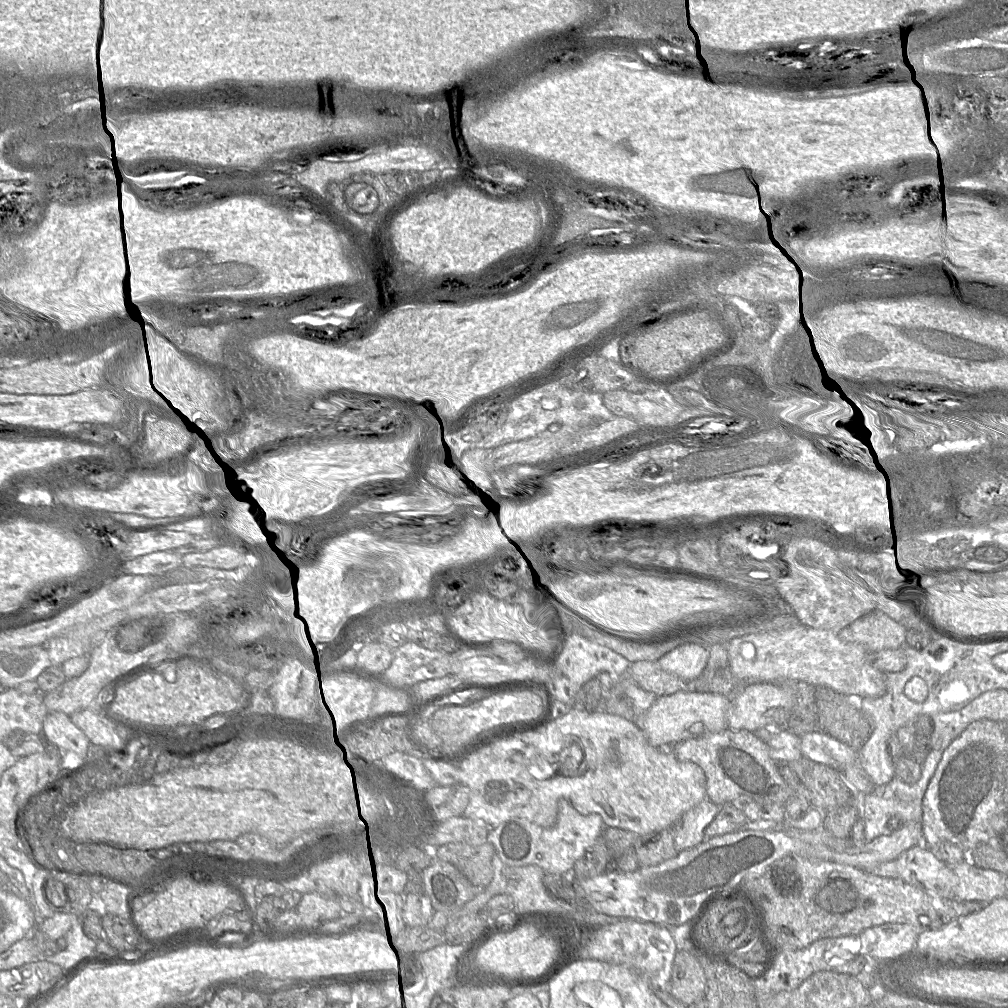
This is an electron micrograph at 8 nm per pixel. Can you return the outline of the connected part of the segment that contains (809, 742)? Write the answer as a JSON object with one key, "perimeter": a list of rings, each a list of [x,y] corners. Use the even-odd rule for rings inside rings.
{"perimeter":[[[818,731],[800,735],[800,750],[803,758],[839,771],[857,759],[854,748]]]}

